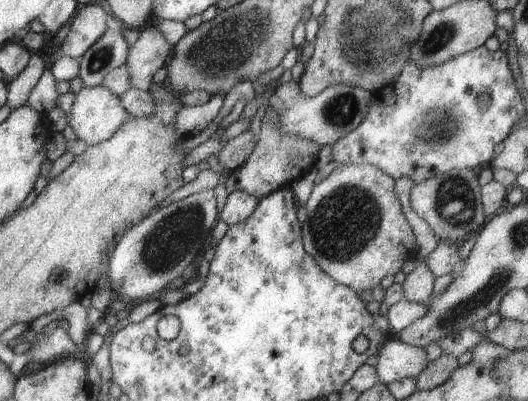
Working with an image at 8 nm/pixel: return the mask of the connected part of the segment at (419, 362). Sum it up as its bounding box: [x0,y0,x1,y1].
[375,335,427,385]

